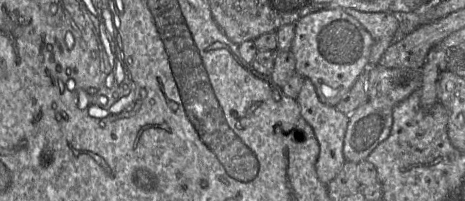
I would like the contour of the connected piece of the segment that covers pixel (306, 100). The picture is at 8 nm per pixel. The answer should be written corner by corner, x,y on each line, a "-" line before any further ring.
304,78
301,91
296,98
300,106
301,115
311,125
320,145
320,152
316,162
316,172
320,181
329,184
340,172
347,161
343,154
345,134
349,122
349,115
337,110
335,106
324,104
316,91
312,81

